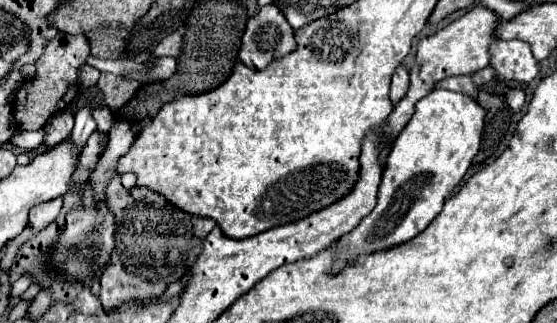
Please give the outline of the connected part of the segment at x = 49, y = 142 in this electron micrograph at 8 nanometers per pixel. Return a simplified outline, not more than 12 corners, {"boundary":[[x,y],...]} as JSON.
{"boundary":[[51,117],[43,145],[53,147],[71,135],[73,117]]}

